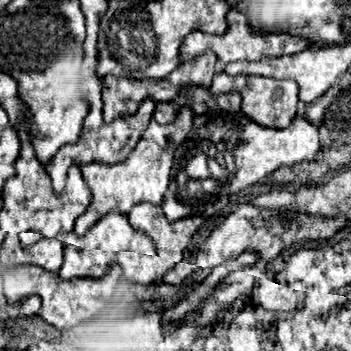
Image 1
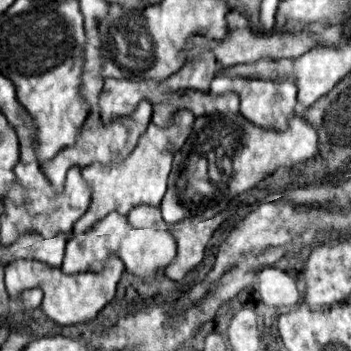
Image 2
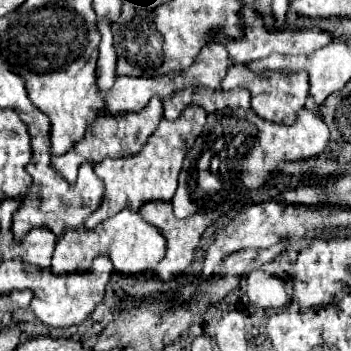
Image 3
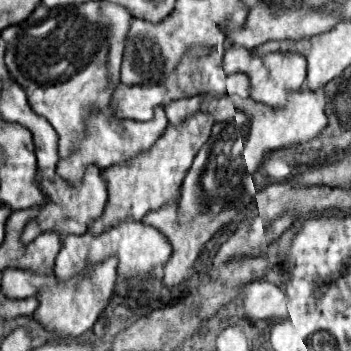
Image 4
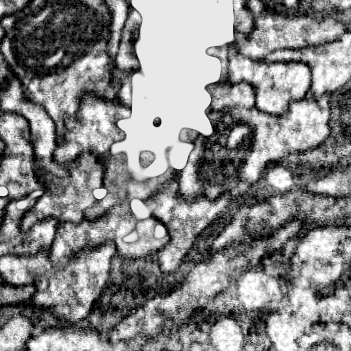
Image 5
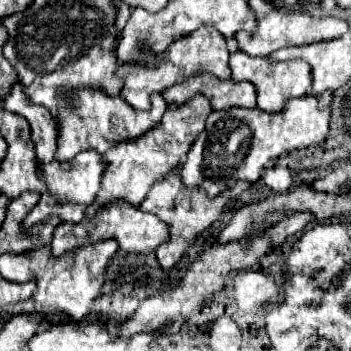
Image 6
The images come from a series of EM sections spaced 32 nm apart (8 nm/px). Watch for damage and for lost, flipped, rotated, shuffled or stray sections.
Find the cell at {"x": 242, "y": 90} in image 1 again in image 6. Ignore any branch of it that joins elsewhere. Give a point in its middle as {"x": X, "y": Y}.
{"x": 277, "y": 82}

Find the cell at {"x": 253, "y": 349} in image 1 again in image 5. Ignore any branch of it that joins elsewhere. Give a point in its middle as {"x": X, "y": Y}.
{"x": 227, "y": 339}

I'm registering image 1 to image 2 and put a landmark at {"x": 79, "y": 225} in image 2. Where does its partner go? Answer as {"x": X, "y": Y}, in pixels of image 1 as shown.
{"x": 80, "y": 221}

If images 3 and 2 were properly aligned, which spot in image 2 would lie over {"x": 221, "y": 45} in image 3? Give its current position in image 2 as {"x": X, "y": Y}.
{"x": 210, "y": 47}

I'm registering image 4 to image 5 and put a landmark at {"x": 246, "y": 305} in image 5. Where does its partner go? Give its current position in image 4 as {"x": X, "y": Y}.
{"x": 250, "y": 316}

